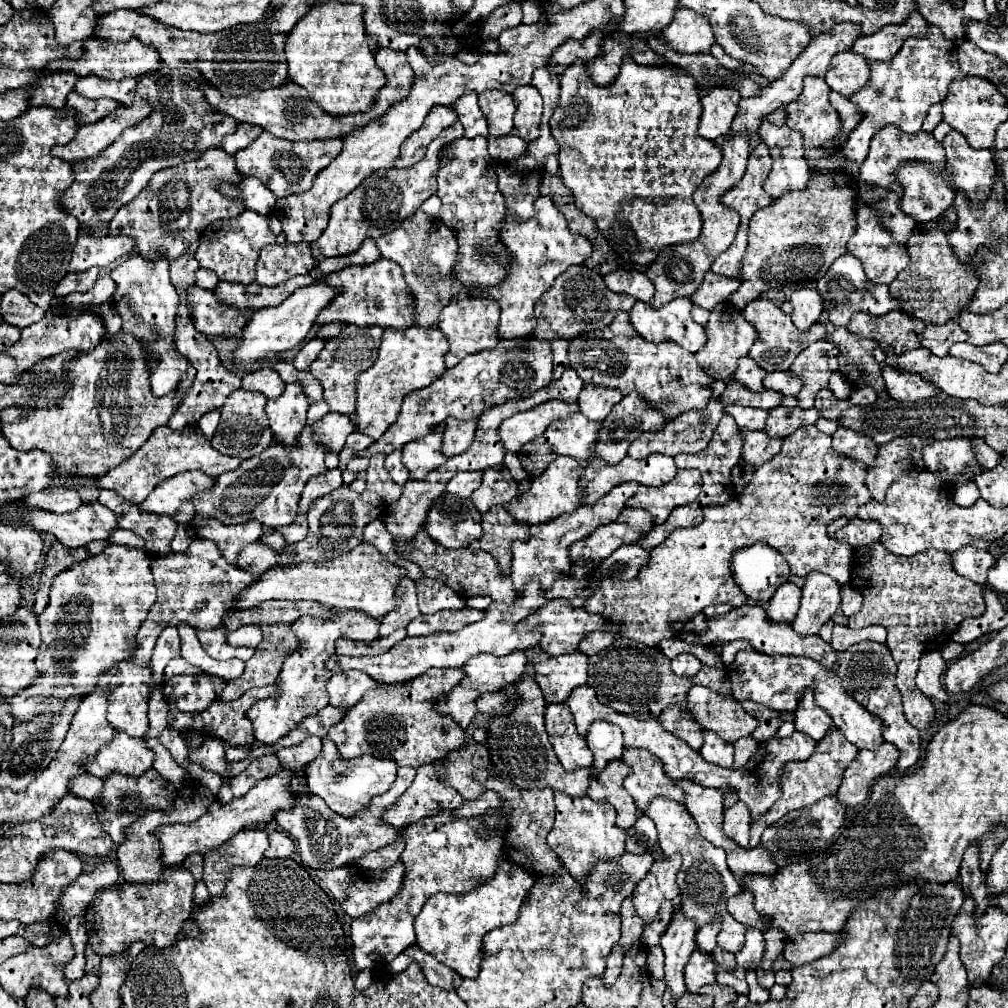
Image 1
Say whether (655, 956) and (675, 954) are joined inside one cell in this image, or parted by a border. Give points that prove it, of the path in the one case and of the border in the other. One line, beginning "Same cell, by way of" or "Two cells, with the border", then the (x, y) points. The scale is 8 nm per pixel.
Two cells, with the border (659, 945), (664, 950), (665, 957), (665, 975), (663, 979)

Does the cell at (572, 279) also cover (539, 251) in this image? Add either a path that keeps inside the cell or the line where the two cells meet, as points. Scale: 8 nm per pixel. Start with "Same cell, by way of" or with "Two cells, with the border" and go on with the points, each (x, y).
Two cells, with the border (536, 320), (536, 303), (552, 287), (556, 277), (574, 265), (584, 264)

